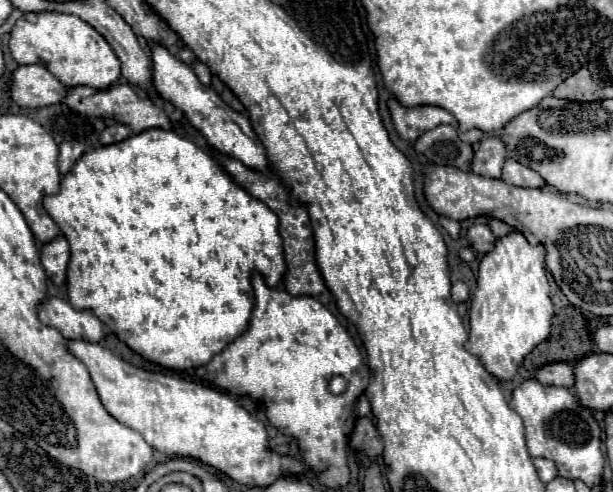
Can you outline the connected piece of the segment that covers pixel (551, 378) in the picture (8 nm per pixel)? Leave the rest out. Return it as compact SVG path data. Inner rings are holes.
M548 363L534 373L534 379L542 385L558 385L570 389L574 385L574 369L568 363Z

